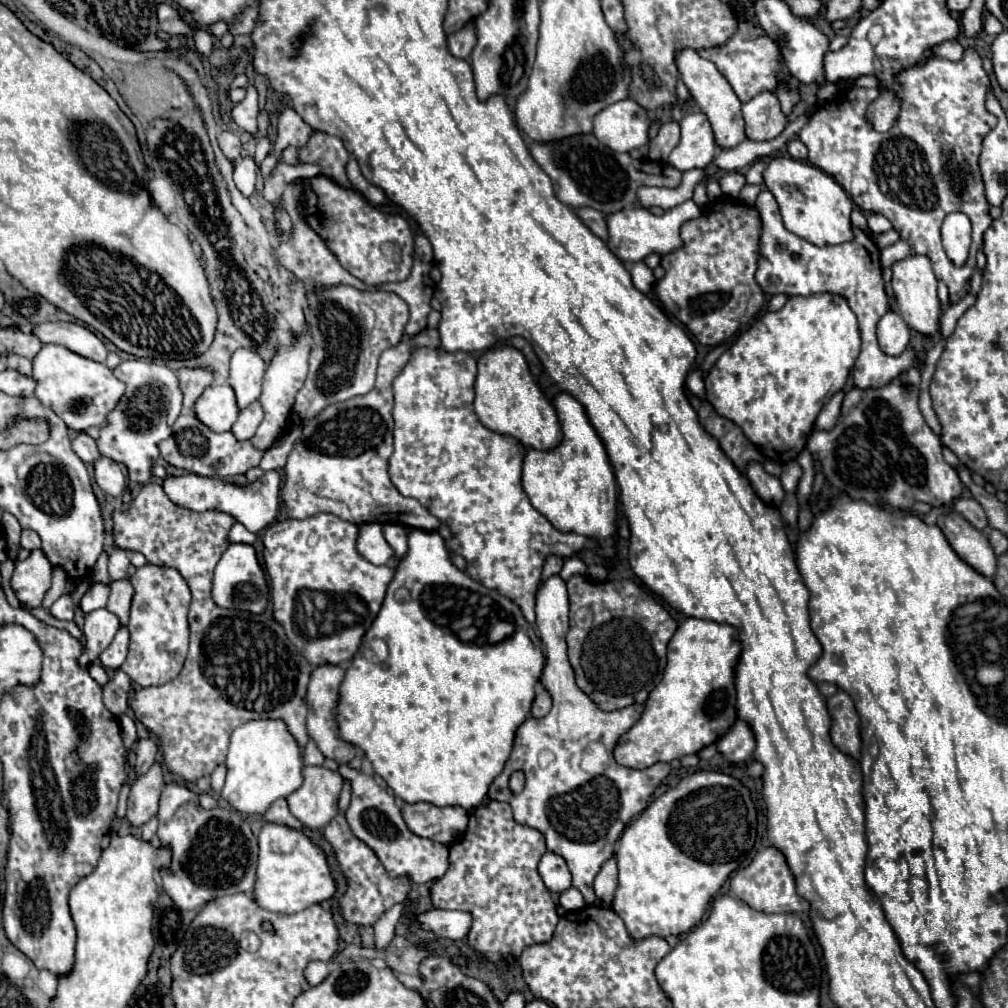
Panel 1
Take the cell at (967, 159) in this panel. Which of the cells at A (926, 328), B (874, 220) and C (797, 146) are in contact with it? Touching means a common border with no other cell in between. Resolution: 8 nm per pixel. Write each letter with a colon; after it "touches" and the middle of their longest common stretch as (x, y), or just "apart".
A: touches (929, 262)
B: touches (883, 216)
C: touches (805, 146)

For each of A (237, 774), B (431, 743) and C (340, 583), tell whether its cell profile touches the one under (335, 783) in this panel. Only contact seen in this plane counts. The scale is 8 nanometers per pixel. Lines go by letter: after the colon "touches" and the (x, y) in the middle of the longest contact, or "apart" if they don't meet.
A: touches (301, 783)
B: apart
C: apart

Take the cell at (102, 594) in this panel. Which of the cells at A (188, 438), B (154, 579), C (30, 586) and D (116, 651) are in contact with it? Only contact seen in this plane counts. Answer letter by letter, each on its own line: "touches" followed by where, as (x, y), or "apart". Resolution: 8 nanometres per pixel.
A: apart
B: apart
C: apart
D: apart

